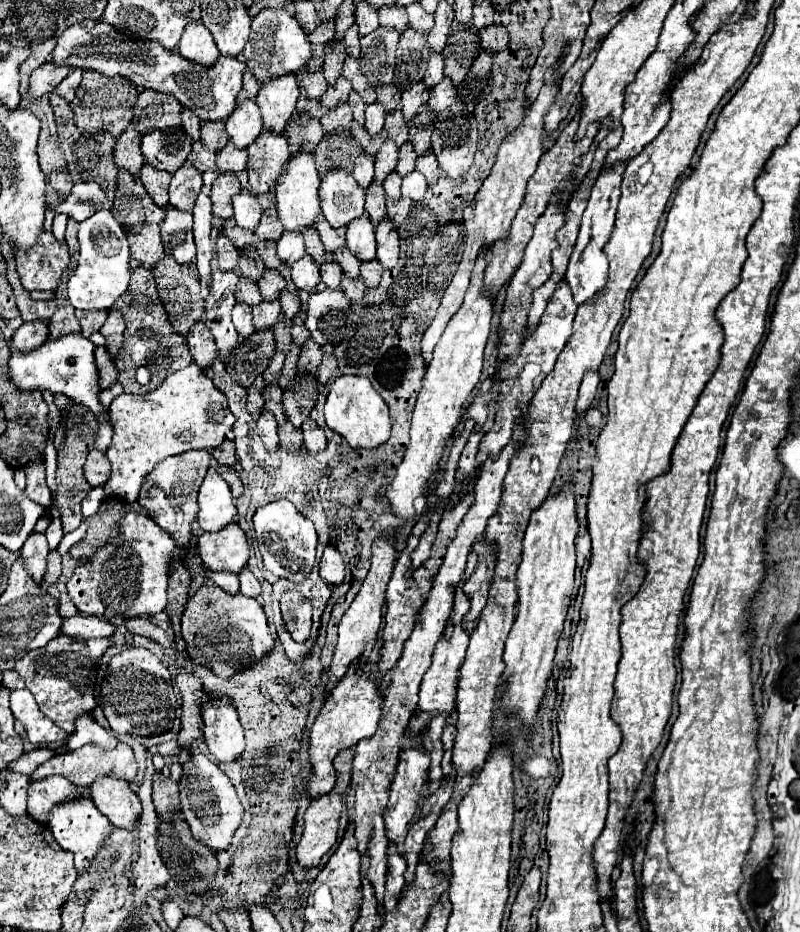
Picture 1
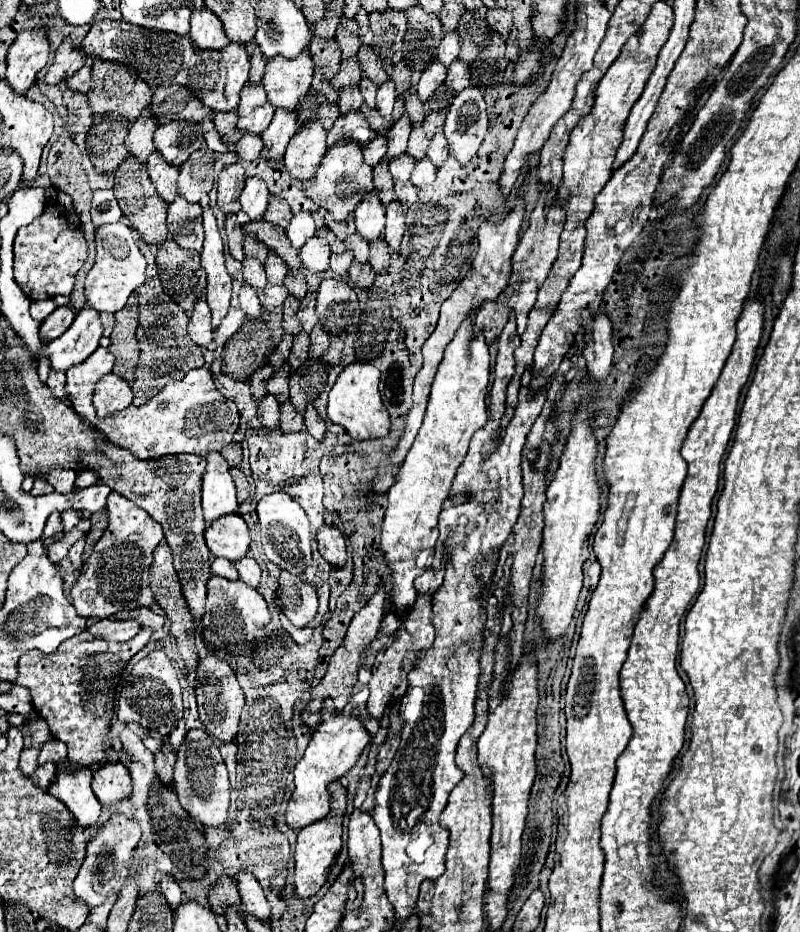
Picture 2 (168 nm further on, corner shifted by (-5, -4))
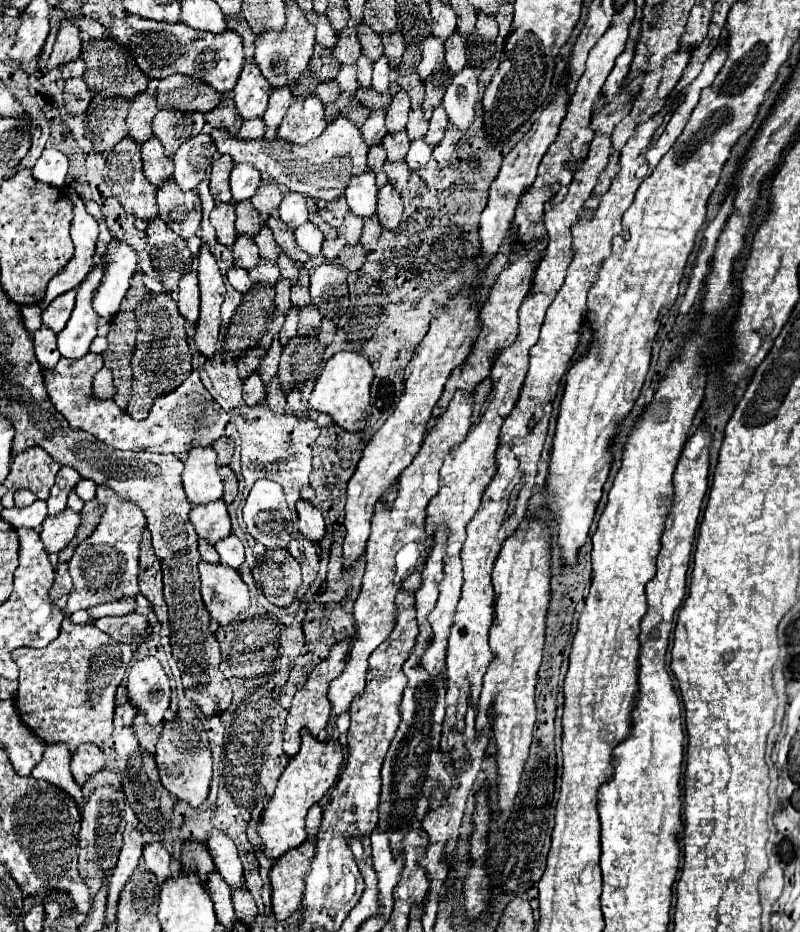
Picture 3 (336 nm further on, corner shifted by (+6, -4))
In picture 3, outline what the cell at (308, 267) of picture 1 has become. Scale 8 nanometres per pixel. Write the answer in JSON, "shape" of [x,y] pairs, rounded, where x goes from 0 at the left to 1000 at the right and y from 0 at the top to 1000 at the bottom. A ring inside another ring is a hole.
{"shape":[[[381,239],[369,248],[369,256],[371,263],[376,265],[376,269],[381,269],[386,276],[396,276],[401,271],[401,261],[404,261],[404,250],[391,241],[391,239]]]}

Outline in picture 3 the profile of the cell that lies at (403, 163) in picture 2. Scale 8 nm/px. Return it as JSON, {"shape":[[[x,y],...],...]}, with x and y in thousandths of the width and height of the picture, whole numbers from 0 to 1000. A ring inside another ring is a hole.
{"shape":[[[501,141],[496,145],[481,145],[476,156],[484,162],[484,173],[504,175],[506,166],[509,166],[509,160],[511,160],[511,149],[509,149],[506,141]]]}

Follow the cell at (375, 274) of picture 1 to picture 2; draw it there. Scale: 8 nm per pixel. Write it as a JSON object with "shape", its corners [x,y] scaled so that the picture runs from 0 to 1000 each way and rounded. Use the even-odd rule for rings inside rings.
{"shape":[[[475,254],[473,259],[463,261],[463,276],[460,276],[463,284],[468,286],[470,293],[480,293],[485,289],[485,280],[488,280],[488,269],[485,269],[485,261]]]}

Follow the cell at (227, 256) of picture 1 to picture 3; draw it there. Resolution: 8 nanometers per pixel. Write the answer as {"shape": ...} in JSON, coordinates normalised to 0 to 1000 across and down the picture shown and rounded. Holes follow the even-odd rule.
{"shape":[[[274,218],[264,226],[264,241],[271,248],[271,259],[281,265],[291,265],[296,250],[294,250],[294,220],[291,218]]]}

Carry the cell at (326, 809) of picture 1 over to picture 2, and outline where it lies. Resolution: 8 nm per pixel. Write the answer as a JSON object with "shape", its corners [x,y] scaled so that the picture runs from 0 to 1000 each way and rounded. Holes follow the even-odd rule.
{"shape":[[[410,874],[400,883],[390,883],[390,887],[380,887],[380,892],[373,894],[370,913],[368,913],[368,960],[373,965],[383,965],[395,960],[403,950],[410,945],[413,930],[420,924],[420,917],[428,909],[428,877]]]}

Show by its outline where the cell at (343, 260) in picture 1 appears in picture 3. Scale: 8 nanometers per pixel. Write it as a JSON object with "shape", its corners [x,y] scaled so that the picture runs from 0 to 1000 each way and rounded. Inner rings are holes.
{"shape":[[[434,229],[434,231],[431,231],[429,241],[426,241],[421,248],[424,248],[424,252],[426,252],[426,254],[431,254],[431,256],[434,256],[434,263],[436,263],[436,265],[444,265],[444,263],[449,261],[451,246],[454,246],[454,237],[451,237],[446,231]]]}

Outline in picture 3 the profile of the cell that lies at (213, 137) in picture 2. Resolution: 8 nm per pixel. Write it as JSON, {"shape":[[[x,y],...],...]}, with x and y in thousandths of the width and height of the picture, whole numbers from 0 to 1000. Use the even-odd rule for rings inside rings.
{"shape":[[[421,126],[416,132],[409,134],[401,147],[396,147],[391,153],[384,153],[379,158],[354,153],[354,149],[346,147],[299,151],[296,147],[276,138],[264,138],[261,145],[271,158],[271,164],[289,166],[294,175],[311,175],[326,188],[339,190],[344,196],[359,201],[361,205],[371,205],[381,211],[401,214],[406,218],[414,218],[421,211],[426,211],[431,201],[436,198],[436,192],[449,188],[451,183],[459,183],[461,158],[456,156],[451,141],[434,126]]]}

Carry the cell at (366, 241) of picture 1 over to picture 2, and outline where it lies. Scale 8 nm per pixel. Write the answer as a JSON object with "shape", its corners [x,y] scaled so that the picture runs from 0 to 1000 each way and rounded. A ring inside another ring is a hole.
{"shape":[[[460,207],[445,222],[445,248],[470,259],[480,246],[480,220],[470,207]]]}

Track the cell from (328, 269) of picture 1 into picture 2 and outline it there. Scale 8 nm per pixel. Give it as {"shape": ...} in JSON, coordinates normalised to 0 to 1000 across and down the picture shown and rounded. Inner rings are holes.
{"shape":[[[430,269],[430,271],[423,271],[423,274],[413,274],[413,291],[415,291],[418,295],[433,297],[440,278],[443,278],[440,269]]]}

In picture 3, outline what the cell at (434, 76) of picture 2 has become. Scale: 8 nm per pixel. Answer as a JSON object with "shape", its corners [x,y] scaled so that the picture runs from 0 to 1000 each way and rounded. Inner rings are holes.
{"shape":[[[546,40],[531,42],[529,59],[526,59],[526,68],[524,68],[526,87],[531,87],[554,68],[554,59],[556,59],[556,48]]]}

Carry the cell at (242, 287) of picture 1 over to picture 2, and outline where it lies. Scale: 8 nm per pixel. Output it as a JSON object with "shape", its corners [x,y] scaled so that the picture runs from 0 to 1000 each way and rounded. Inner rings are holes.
{"shape":[[[305,276],[303,280],[303,293],[305,293],[305,304],[313,308],[320,308],[320,312],[333,308],[333,291],[330,291],[330,282],[325,282],[318,276]]]}

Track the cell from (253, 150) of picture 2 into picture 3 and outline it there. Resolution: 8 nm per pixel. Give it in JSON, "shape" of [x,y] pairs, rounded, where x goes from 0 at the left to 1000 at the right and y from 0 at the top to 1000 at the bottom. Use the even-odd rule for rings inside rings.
{"shape":[[[316,128],[316,130],[304,130],[304,136],[296,143],[296,149],[306,149],[306,151],[316,151],[331,145],[331,132],[326,128]]]}

